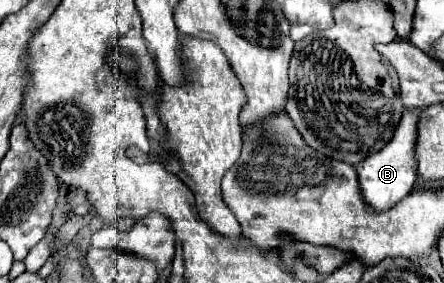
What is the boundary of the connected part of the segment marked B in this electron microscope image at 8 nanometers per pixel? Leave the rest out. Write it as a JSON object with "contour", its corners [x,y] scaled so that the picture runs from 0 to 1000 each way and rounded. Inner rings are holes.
{"contour":[[[912,392],[885,491],[849,541],[836,541],[822,555],[813,576],[800,583],[804,597],[804,633],[809,633],[809,675],[827,731],[836,731],[845,753],[867,753],[881,731],[890,731],[912,689],[926,682],[930,647],[935,647],[935,604],[930,604],[930,491],[939,491],[935,449],[939,449],[939,406],[948,392]]]}

